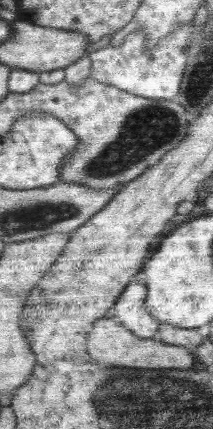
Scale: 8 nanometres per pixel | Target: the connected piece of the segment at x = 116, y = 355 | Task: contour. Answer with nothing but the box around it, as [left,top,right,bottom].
[87,318,197,370]

